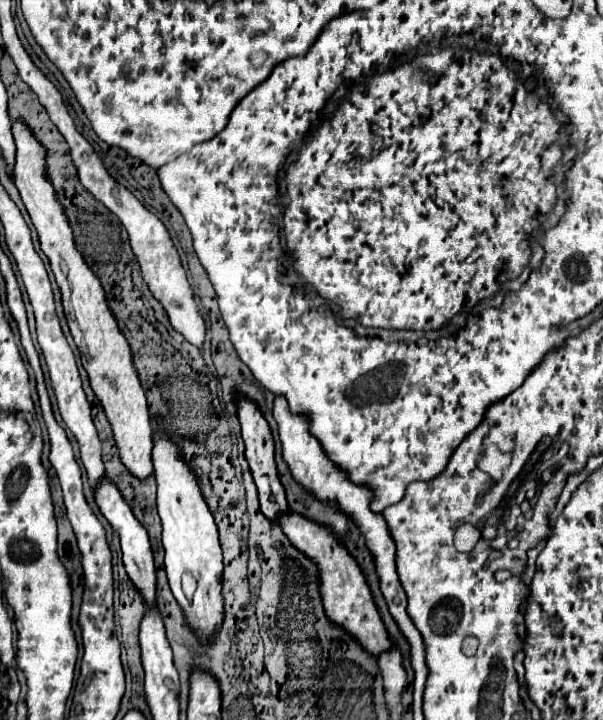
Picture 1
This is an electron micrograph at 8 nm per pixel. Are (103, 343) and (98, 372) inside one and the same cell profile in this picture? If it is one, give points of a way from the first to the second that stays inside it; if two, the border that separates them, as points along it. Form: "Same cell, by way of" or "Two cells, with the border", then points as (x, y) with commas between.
Same cell, by way of (101, 358)

